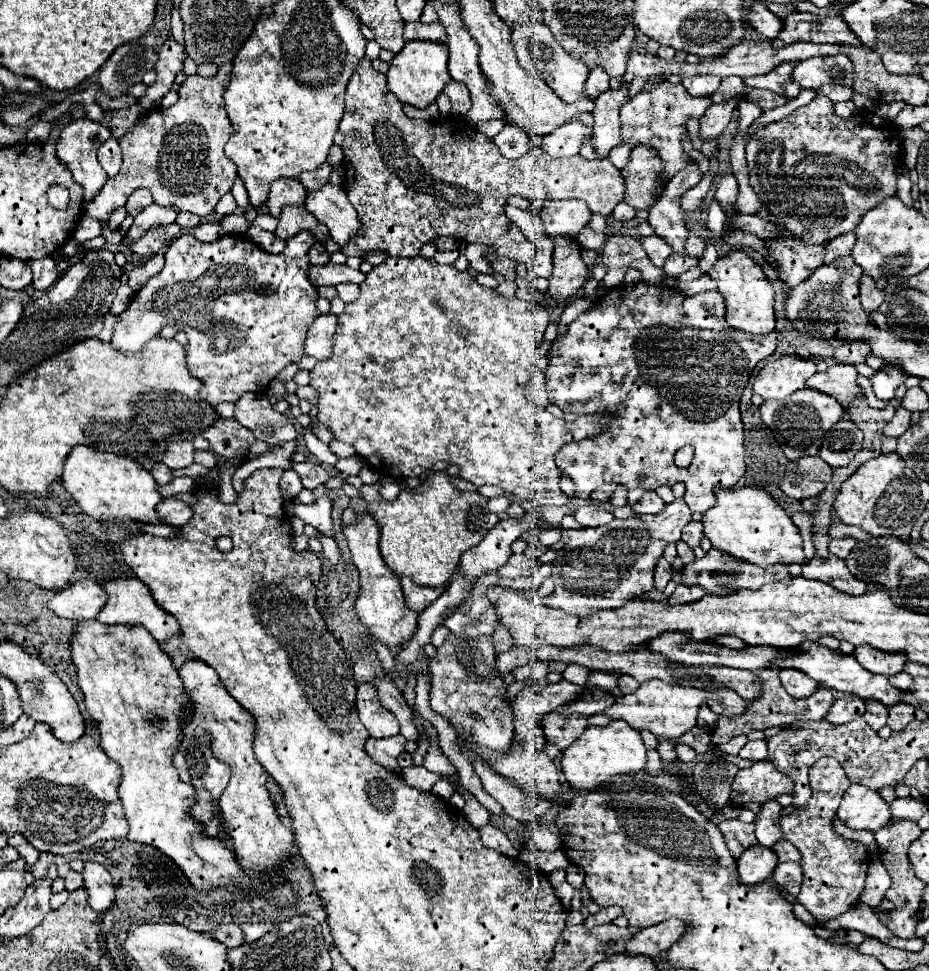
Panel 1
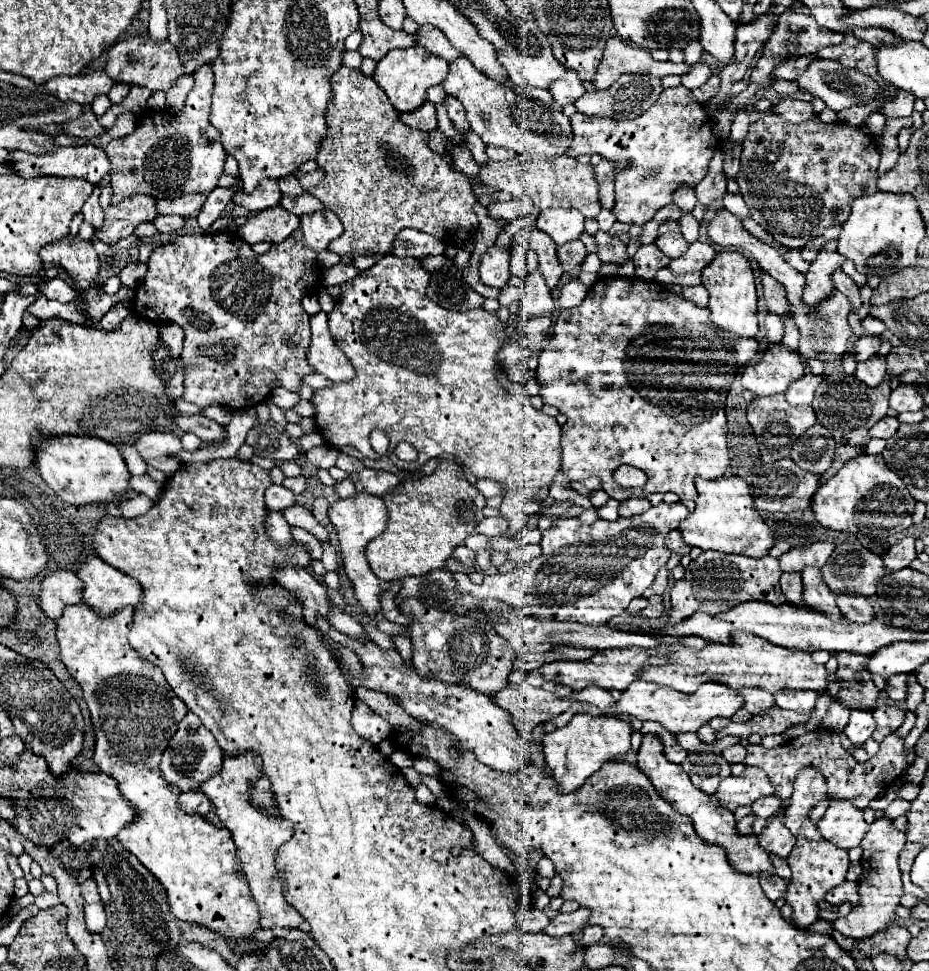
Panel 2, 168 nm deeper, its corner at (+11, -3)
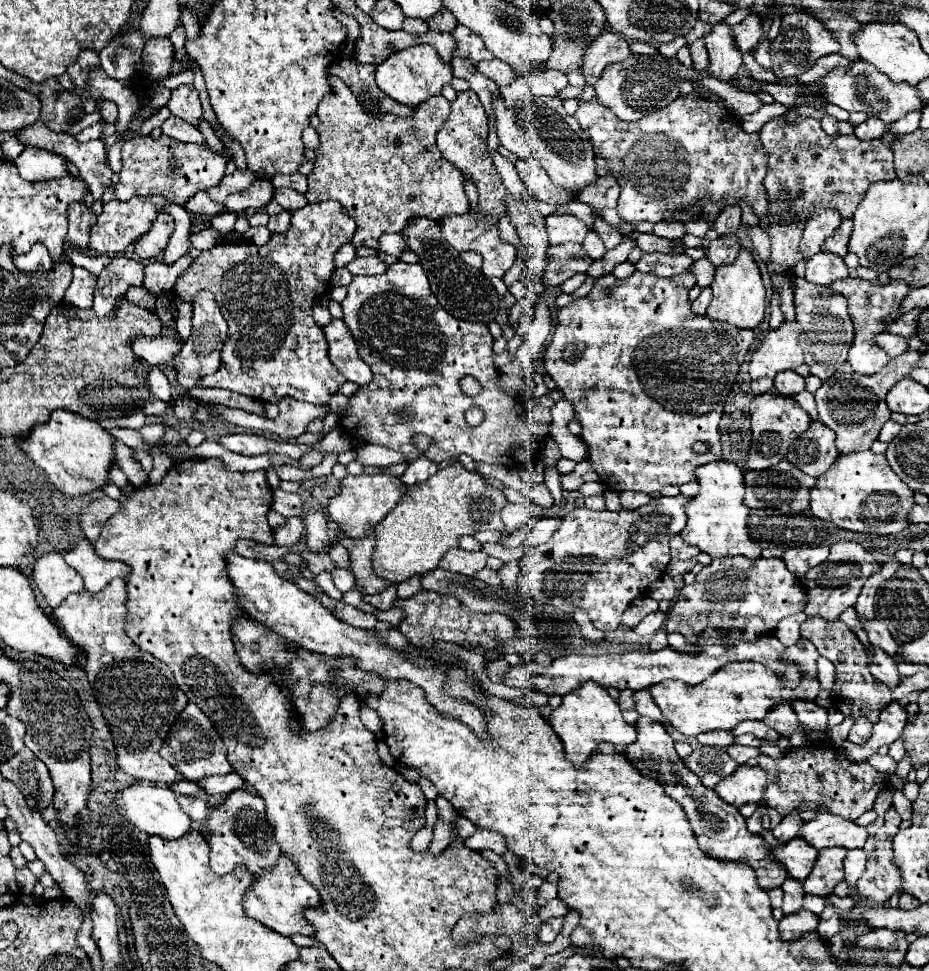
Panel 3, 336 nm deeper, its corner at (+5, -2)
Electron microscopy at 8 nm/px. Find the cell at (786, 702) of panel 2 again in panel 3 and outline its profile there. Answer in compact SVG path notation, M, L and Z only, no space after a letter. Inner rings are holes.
M792 702L792 708L800 720L800 724L806 730L820 730L826 732L828 730L828 710L818 706L816 702Z

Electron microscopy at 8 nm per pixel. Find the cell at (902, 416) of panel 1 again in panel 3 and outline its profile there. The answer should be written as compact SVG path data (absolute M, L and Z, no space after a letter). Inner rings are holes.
M888 420L888 422L882 426L878 440L882 440L882 442L890 442L898 432L900 432L900 424L894 422L894 420Z

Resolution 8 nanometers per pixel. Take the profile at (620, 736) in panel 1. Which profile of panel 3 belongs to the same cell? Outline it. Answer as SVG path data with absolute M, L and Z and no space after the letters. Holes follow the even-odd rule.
M584 682L576 692L562 696L562 704L552 710L548 722L560 736L566 750L566 758L572 764L584 764L590 758L592 750L602 742L610 742L614 746L628 746L636 740L636 728L624 722L618 704L595 682Z

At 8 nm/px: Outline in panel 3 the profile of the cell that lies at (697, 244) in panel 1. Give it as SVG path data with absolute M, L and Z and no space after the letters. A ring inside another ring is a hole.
M638 230L630 232L630 238L636 242L636 246L644 252L670 252L672 250L672 242L666 238L660 238L656 234L642 234Z

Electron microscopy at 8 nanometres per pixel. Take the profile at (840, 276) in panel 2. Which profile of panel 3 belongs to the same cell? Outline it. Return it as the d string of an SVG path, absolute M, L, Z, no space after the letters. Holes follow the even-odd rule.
M820 252L820 254L814 254L806 262L806 280L808 282L820 284L820 286L828 286L830 282L842 280L846 276L848 276L848 266L836 254Z

